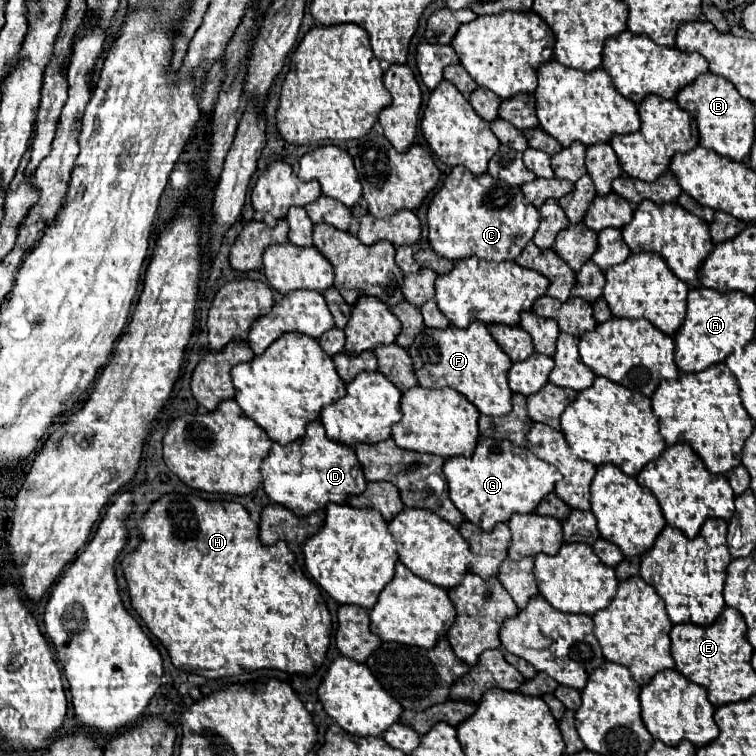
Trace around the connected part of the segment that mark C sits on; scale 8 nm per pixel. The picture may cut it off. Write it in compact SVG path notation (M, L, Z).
M453 168L443 188L435 194L427 210L431 248L449 258L461 260L479 256L483 260L515 260L539 228L539 210L529 204L521 188L493 180L489 174L473 176L467 168Z

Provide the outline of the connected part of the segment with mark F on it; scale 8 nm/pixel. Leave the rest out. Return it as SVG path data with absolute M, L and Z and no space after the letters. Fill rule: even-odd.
M475 322L475 324L471 324L469 328L463 328L463 330L459 330L455 326L449 326L445 330L427 328L411 344L409 356L413 358L415 374L417 374L417 380L419 380L421 386L425 386L425 388L445 388L445 386L449 386L449 388L461 392L485 416L505 416L505 414L511 412L511 408L513 408L511 406L513 392L511 392L509 382L507 382L507 372L513 366L513 362L501 350L501 346L493 340L493 336L489 334L489 330L487 330L487 326L483 322Z

